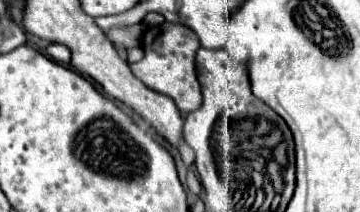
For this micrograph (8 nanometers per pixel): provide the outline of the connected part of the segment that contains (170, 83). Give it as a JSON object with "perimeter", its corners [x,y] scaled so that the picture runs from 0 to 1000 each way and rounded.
{"perimeter":[[[458,99],[453,118],[414,127],[397,156],[397,241],[403,269],[386,297],[364,307],[364,335],[392,373],[414,420],[475,458],[503,533],[531,533],[558,505],[558,410],[542,363],[542,250],[553,231],[547,165],[497,108]]]}

